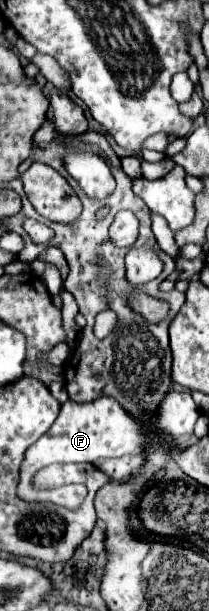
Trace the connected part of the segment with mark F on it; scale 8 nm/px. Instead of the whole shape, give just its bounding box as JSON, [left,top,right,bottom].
[18,396,148,510]

